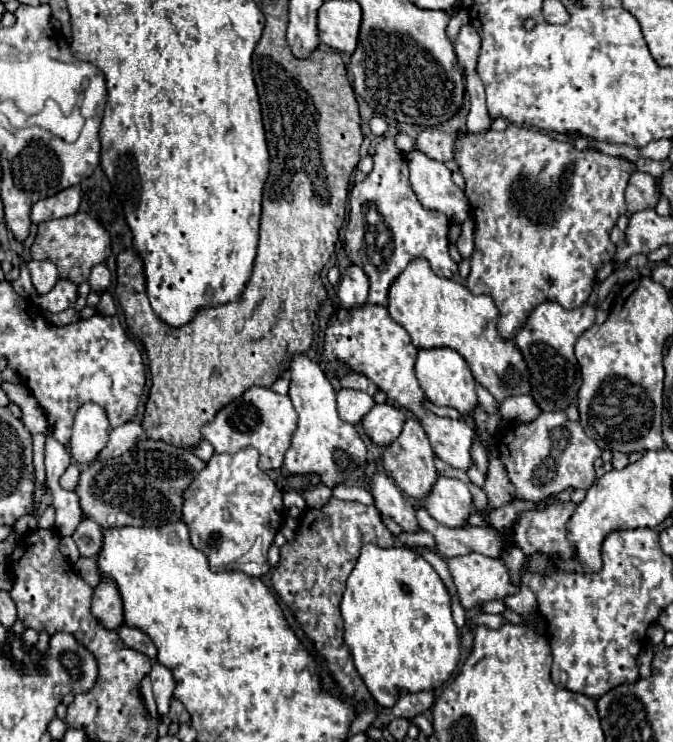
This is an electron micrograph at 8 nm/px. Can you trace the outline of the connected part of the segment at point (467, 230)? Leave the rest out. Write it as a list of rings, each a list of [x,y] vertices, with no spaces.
[[[468,216],[466,222],[462,224],[462,236],[458,238],[458,250],[462,258],[470,258],[474,250],[474,218]]]

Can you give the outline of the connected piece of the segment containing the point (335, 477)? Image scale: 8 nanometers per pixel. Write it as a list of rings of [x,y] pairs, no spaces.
[[[300,354],[292,358],[288,394],[298,412],[298,430],[292,438],[292,446],[286,452],[284,468],[290,474],[318,474],[330,488],[338,486],[338,482],[354,484],[358,480],[364,480],[366,444],[352,424],[340,420],[336,410],[336,392],[318,362]]]

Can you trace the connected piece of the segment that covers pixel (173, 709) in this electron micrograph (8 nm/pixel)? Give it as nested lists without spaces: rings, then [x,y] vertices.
[[[174,698],[172,700],[172,704],[170,704],[170,712],[168,712],[168,718],[172,720],[172,722],[190,722],[190,714],[186,712],[186,708]]]

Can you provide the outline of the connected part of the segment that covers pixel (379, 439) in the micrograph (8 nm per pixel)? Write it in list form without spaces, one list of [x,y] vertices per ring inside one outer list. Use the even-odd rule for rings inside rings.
[[[384,402],[374,404],[374,408],[362,418],[362,426],[374,444],[386,446],[400,436],[404,420],[406,414],[400,408],[390,402]]]

